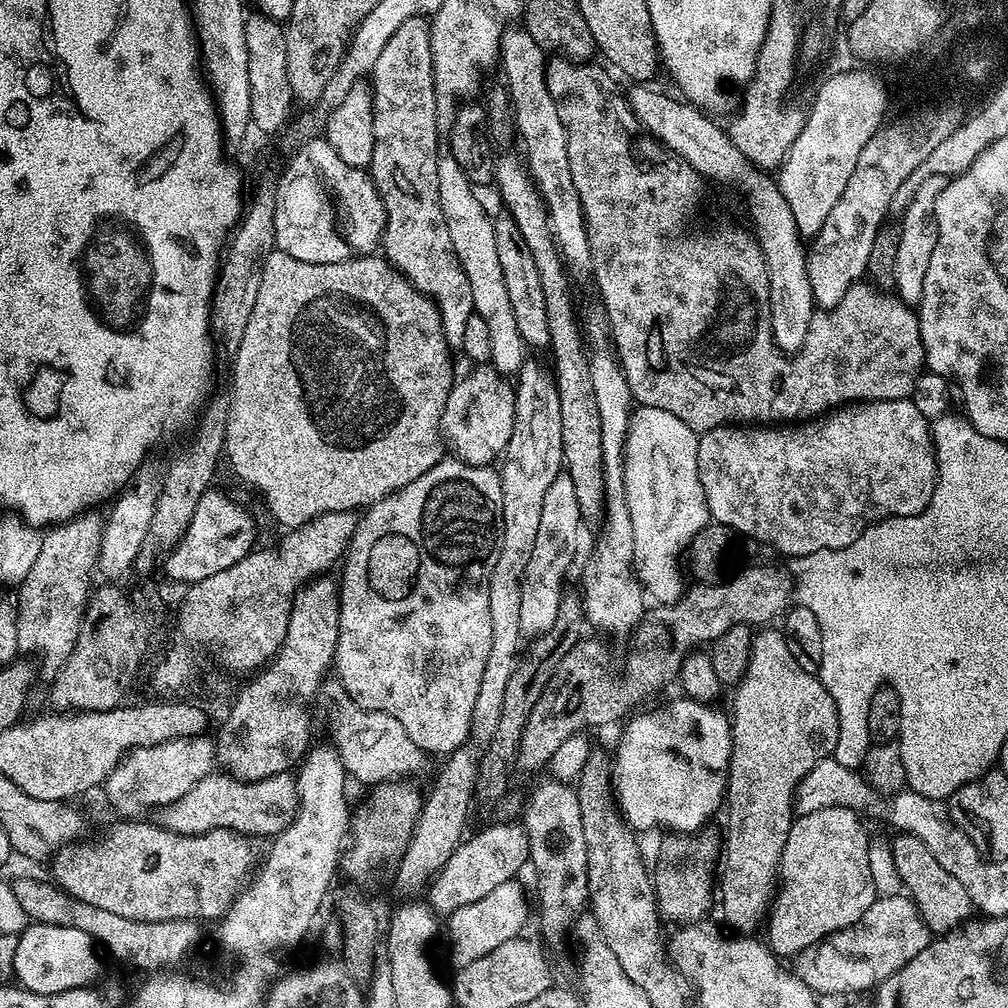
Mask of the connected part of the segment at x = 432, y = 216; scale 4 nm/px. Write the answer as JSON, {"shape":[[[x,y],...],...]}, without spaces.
{"shape":[[[415,16],[398,30],[382,46],[382,54],[378,54],[372,66],[370,80],[376,85],[370,88],[373,100],[373,152],[370,159],[370,172],[379,191],[380,200],[384,204],[386,223],[384,231],[396,244],[392,248],[382,250],[387,258],[400,260],[400,252],[416,252],[416,264],[408,264],[428,288],[432,288],[431,301],[440,312],[440,322],[448,320],[448,324],[460,324],[465,329],[468,319],[474,315],[472,296],[466,274],[462,270],[460,260],[452,248],[448,219],[440,205],[438,194],[438,151],[436,152],[436,128],[438,129],[438,97],[436,85],[432,82],[432,51],[430,50],[430,24],[425,17]]]}

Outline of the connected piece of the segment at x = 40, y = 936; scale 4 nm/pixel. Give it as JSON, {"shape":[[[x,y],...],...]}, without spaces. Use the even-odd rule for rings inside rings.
{"shape":[[[45,924],[39,930],[41,932],[25,930],[19,935],[12,970],[12,976],[19,987],[38,994],[62,994],[83,990],[97,983],[96,979],[100,976],[100,956],[96,953],[97,941],[90,934],[72,928],[70,925],[56,927],[52,924]]]}

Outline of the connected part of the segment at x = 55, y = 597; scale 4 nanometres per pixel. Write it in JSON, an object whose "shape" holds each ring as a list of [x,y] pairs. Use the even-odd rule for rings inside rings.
{"shape":[[[89,510],[72,520],[66,520],[45,531],[42,535],[42,550],[38,550],[38,559],[30,574],[18,586],[20,592],[14,596],[16,626],[18,628],[18,649],[24,652],[40,652],[39,675],[45,676],[48,682],[55,681],[57,675],[65,671],[70,657],[76,651],[82,635],[82,621],[86,603],[90,598],[88,586],[97,571],[99,548],[102,546],[105,521],[96,517],[95,511]]]}

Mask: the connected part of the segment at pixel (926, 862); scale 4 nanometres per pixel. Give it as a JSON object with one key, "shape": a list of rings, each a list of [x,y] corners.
{"shape":[[[896,834],[900,836],[891,837],[890,847],[894,854],[894,866],[898,866],[903,887],[907,895],[911,896],[920,910],[921,916],[928,923],[933,933],[943,934],[951,932],[954,928],[961,927],[962,922],[969,919],[970,901],[966,894],[966,886],[954,878],[951,870],[944,867],[935,854],[922,842],[922,838],[911,834]]]}

